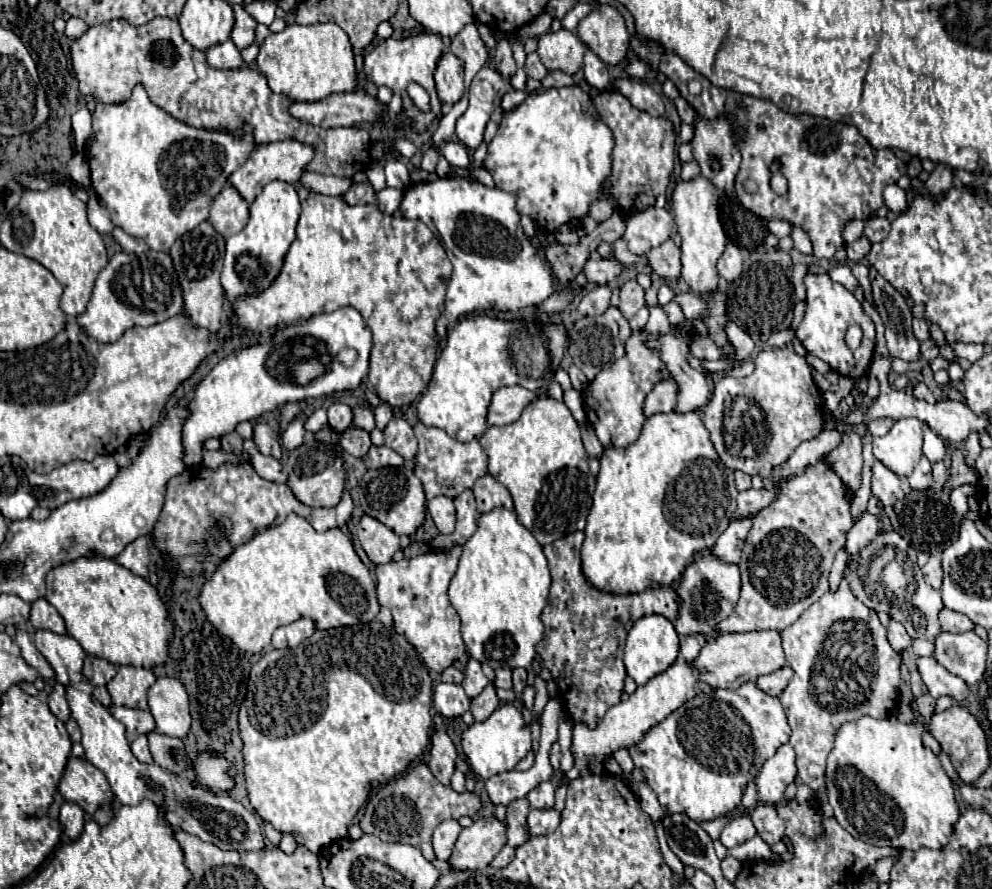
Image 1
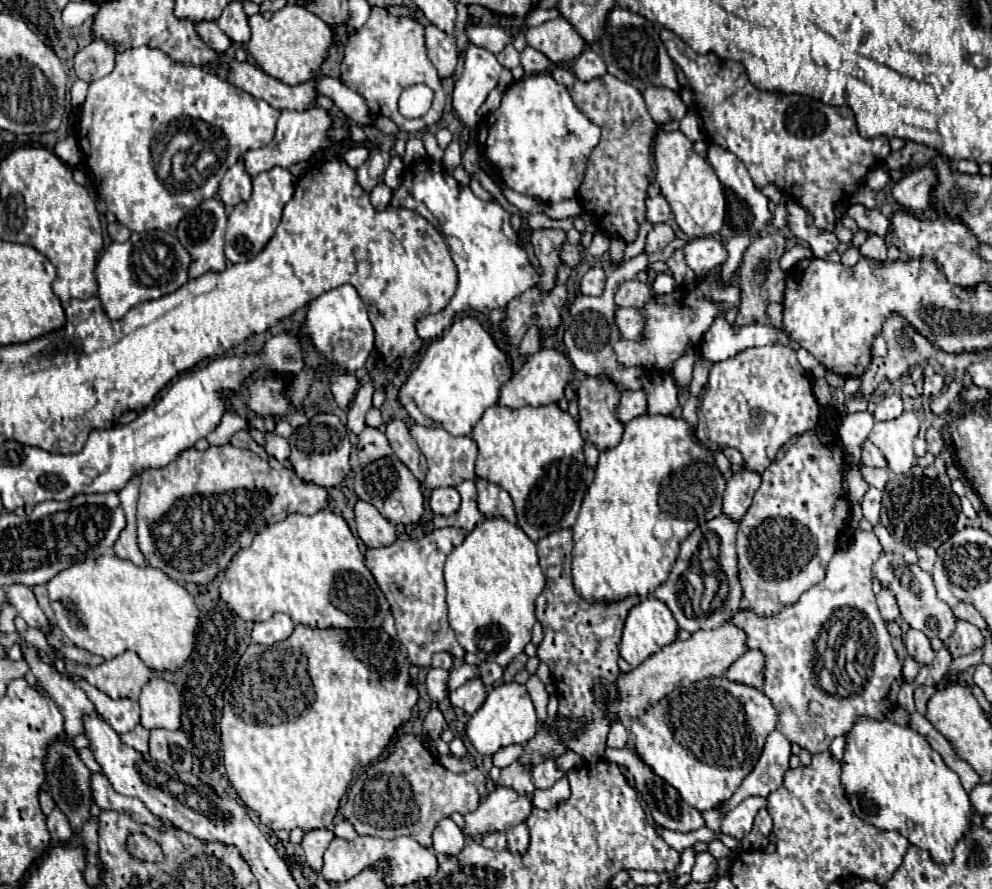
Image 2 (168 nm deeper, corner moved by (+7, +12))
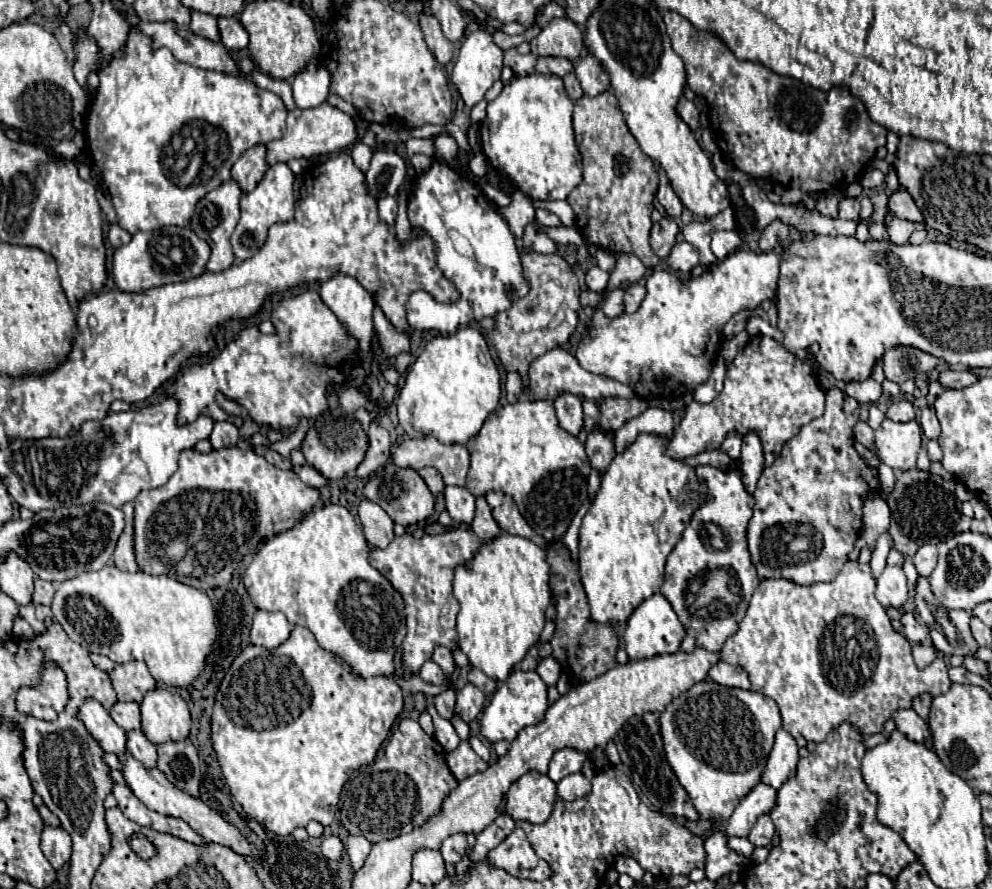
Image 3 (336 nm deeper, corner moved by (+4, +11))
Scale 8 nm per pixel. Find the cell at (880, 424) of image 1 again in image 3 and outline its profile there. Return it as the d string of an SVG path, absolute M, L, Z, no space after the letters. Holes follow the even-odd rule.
M905 398L901 400L895 400L889 408L887 408L887 418L893 420L893 422L909 422L915 418L915 412L913 412L913 404Z

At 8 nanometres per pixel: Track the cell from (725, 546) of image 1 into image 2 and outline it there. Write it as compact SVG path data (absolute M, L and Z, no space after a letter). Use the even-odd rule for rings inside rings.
M748 467L734 471L732 477L726 481L724 513L732 519L742 519L742 515L748 511L752 503L756 489L760 487L760 481L762 481L760 473L750 471Z

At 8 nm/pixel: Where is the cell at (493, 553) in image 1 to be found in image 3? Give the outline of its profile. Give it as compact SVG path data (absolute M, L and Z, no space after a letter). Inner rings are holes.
M499 532L499 536L495 536L493 540L481 544L481 548L473 554L469 562L455 568L453 596L461 604L461 610L457 614L459 648L467 654L471 666L481 668L497 682L505 682L513 666L519 664L527 650L539 640L539 634L545 626L545 608L551 602L549 566L545 562L545 550L527 538Z

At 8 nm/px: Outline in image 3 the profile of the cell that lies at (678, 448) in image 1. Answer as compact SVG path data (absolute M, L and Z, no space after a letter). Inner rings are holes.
M639 434L633 444L619 452L601 478L601 488L583 518L579 530L579 574L589 600L591 618L595 622L613 622L623 626L631 612L649 596L657 594L665 580L665 560L681 540L693 514L703 502L711 500L705 480L685 460L667 456L671 438Z

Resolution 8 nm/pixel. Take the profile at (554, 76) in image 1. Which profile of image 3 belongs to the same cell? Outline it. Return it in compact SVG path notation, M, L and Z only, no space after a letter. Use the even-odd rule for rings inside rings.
M569 72L563 78L563 84L565 84L565 90L567 90L567 94L569 94L571 100L579 100L583 96L583 90L581 90L581 86L579 86L579 82L577 82L577 78L575 78L573 72Z

